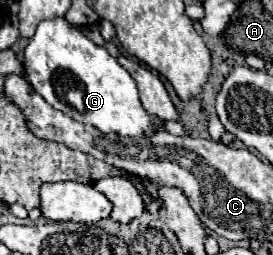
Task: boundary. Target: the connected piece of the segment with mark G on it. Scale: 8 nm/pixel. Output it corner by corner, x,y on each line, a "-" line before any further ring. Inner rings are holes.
66,18
42,20
36,34
24,48
24,72
34,90
56,110
82,124
92,124
102,132
118,132
122,136
150,136
154,132
152,118
140,104
138,88
126,68
108,54
104,46
94,44
-
68,70
72,80
64,86
58,78

